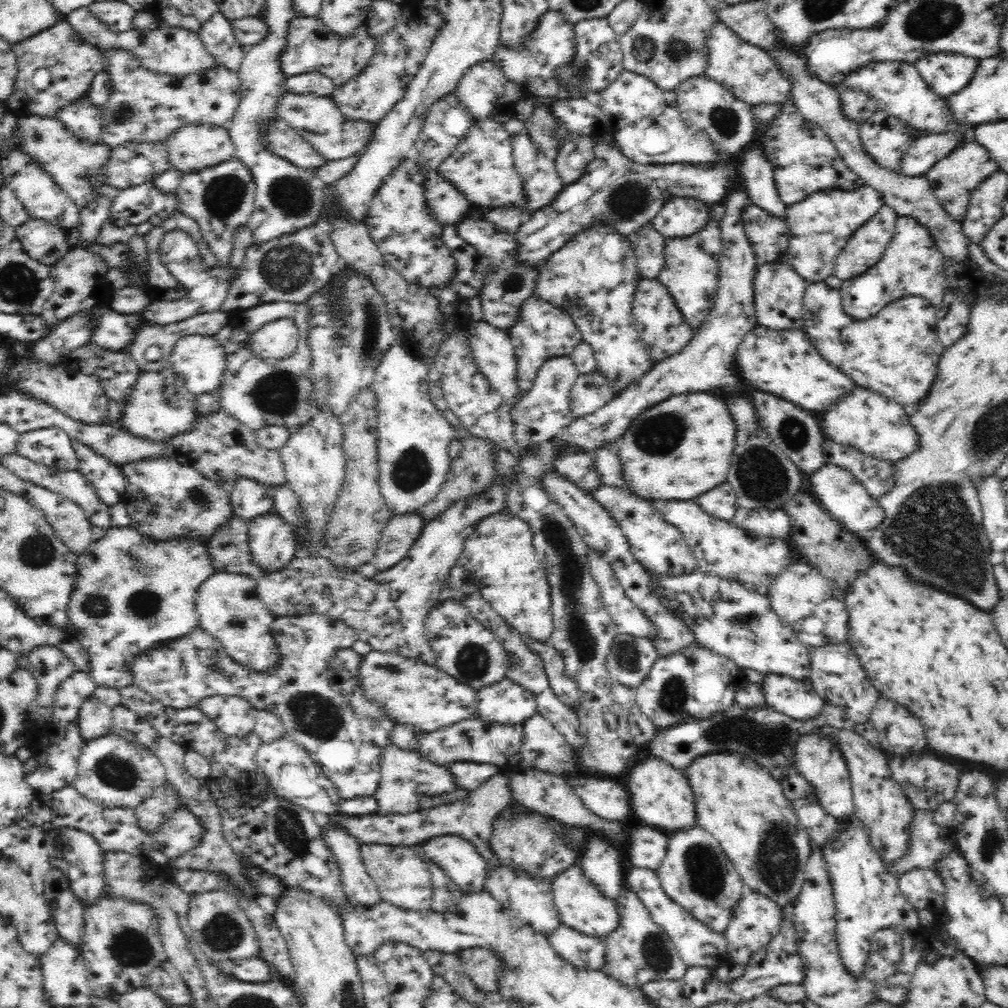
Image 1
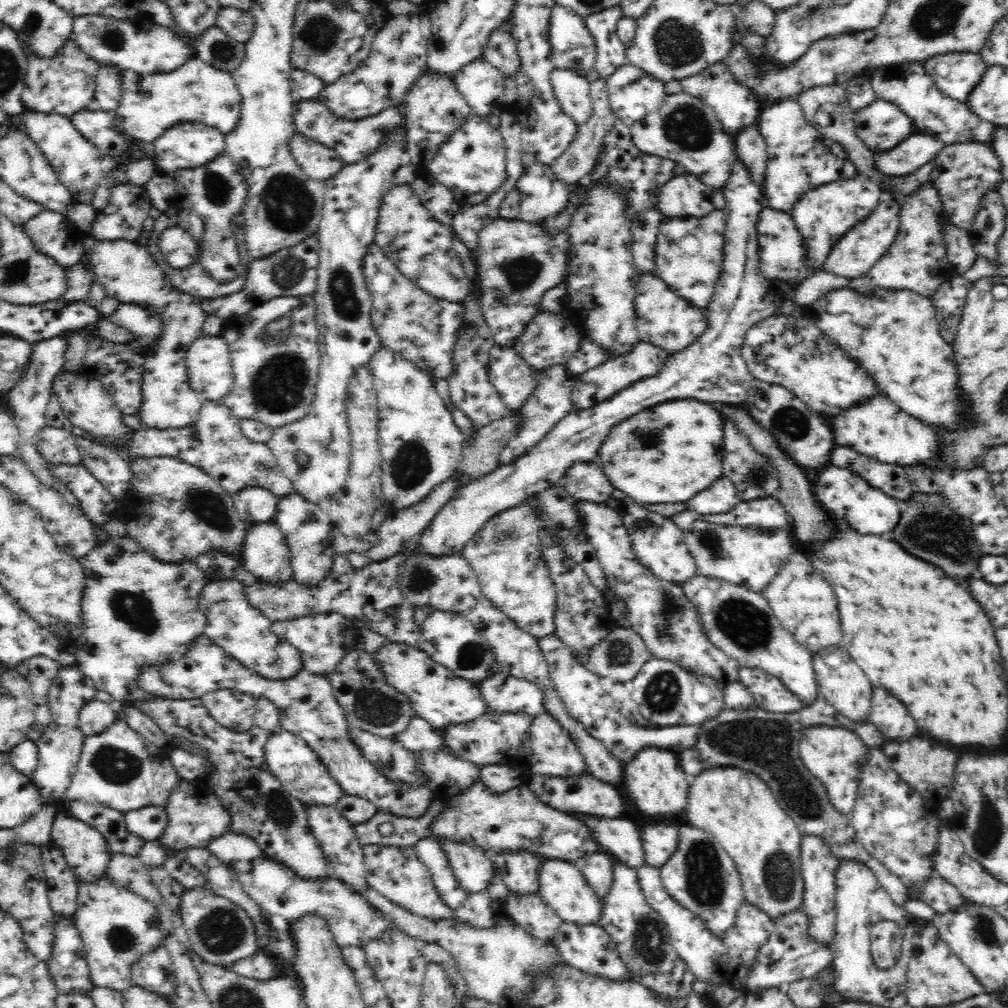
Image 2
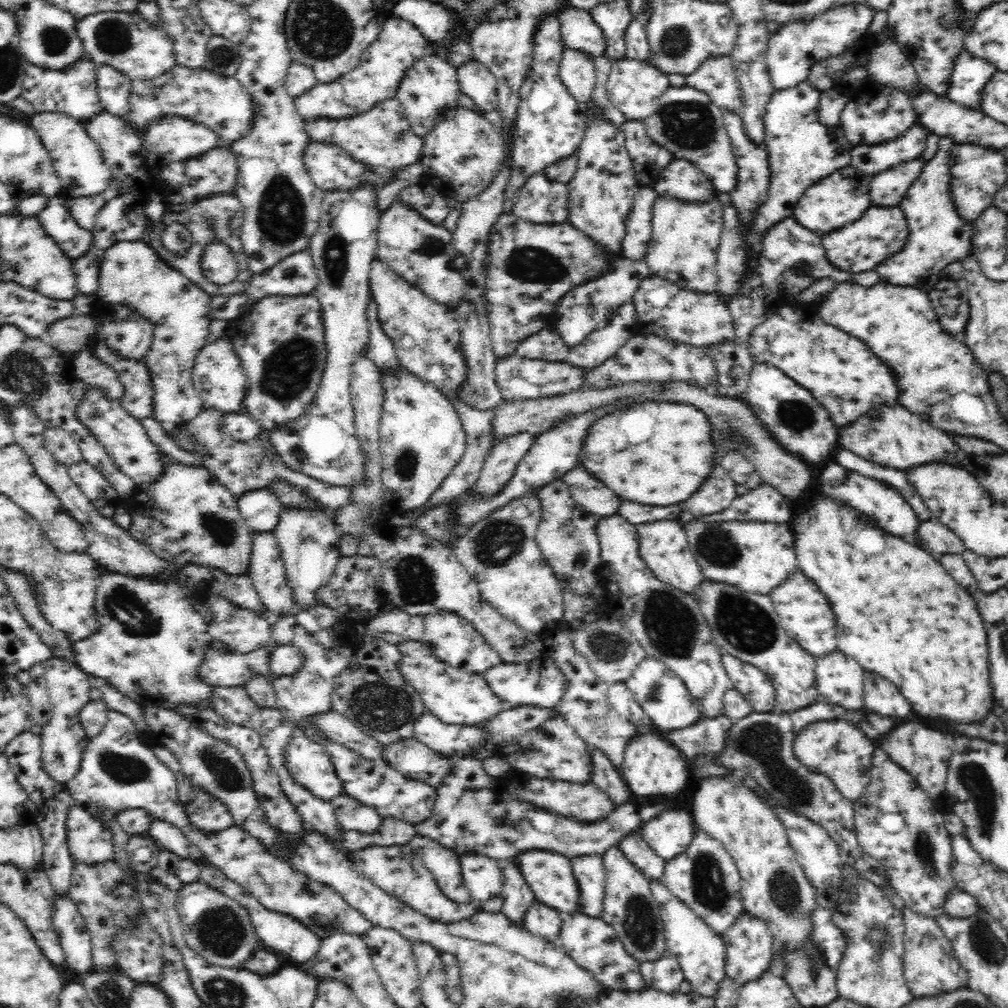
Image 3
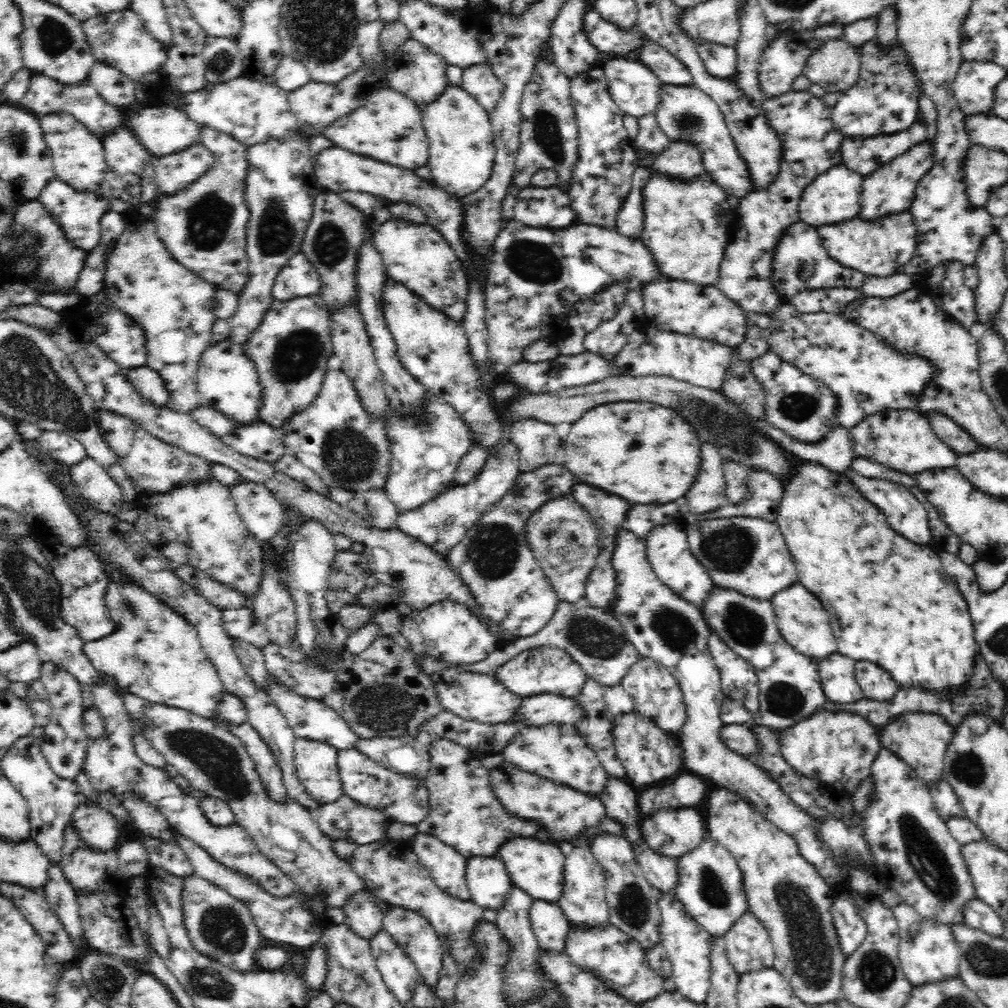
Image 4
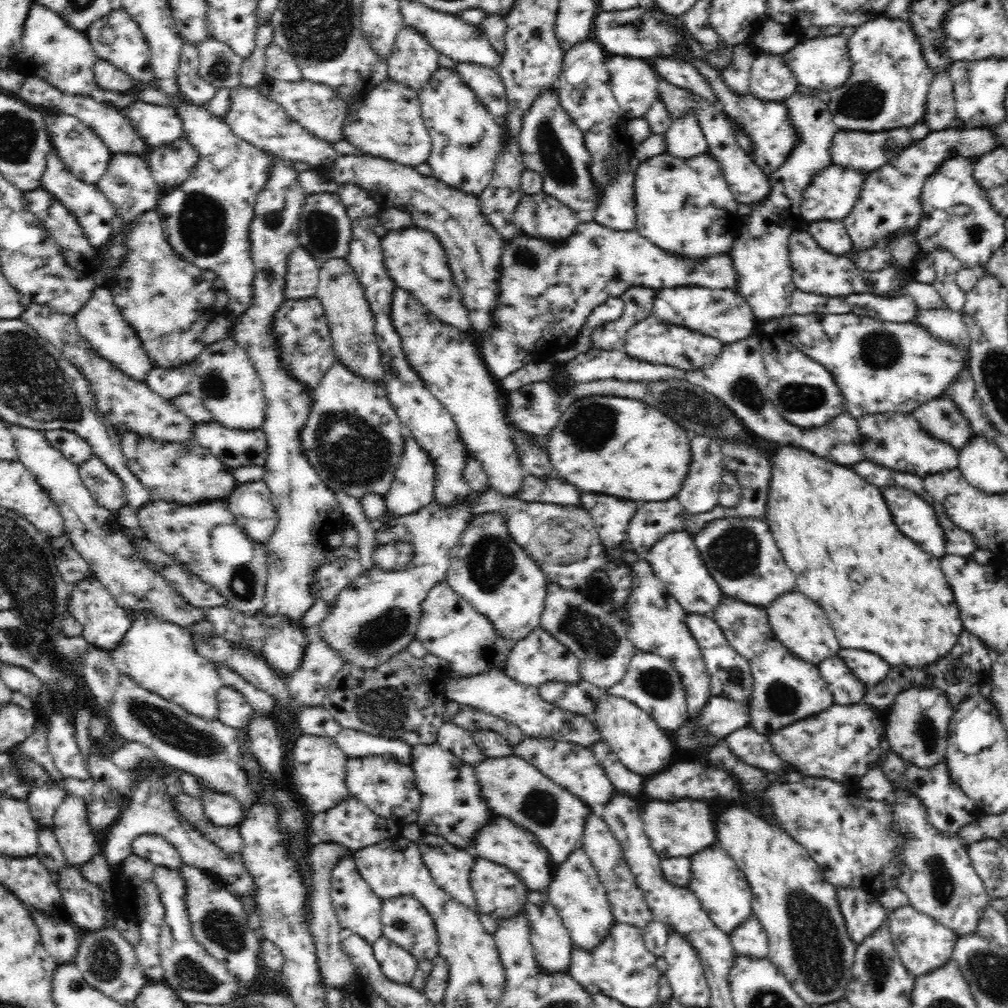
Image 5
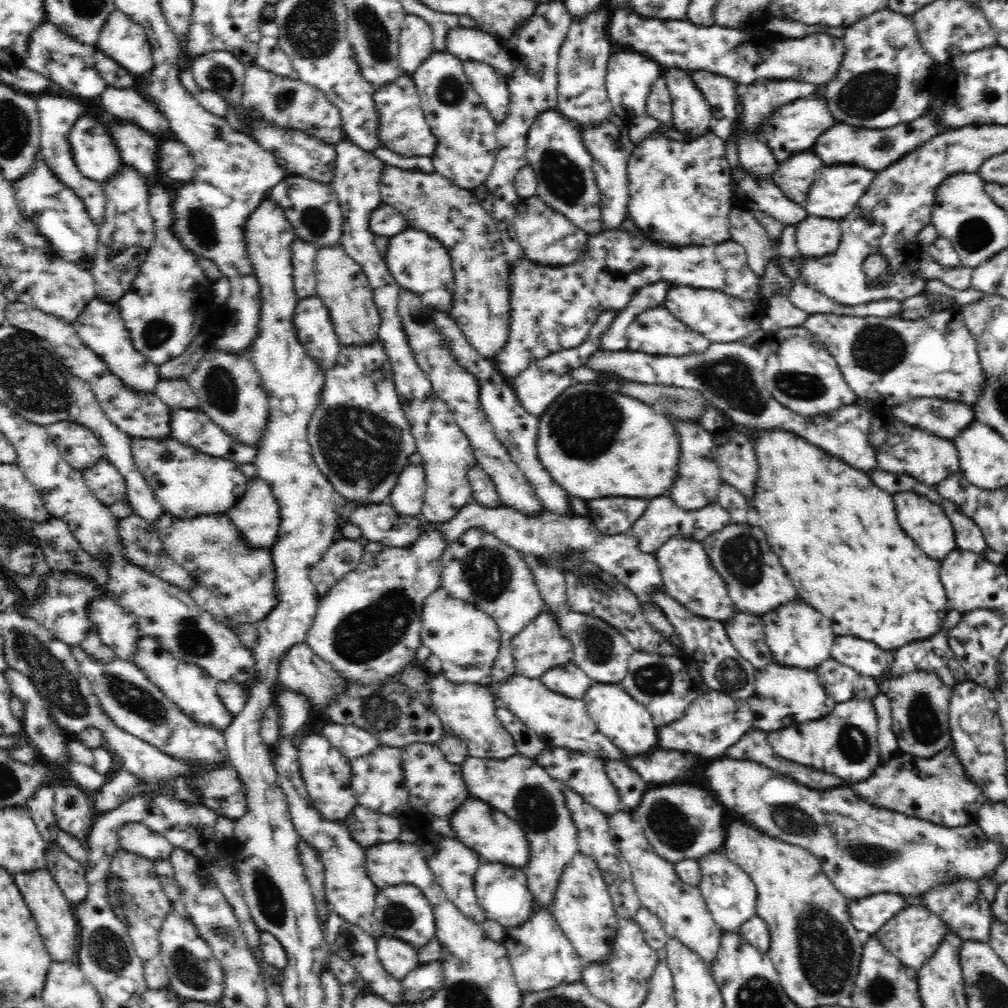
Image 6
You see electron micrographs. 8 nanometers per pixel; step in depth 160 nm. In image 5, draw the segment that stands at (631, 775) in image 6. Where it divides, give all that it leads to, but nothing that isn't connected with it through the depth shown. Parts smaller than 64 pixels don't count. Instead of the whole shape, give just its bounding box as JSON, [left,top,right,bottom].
[590,740,644,799]

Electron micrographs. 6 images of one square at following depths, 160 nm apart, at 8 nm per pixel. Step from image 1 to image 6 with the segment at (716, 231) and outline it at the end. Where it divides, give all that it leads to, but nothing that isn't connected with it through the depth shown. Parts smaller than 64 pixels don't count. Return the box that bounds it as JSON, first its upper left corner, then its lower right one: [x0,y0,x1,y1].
[627,132,736,247]

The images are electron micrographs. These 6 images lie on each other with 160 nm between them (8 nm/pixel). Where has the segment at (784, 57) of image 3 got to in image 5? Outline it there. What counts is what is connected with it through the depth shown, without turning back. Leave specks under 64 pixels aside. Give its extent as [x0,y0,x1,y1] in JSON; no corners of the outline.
[749,52,798,103]

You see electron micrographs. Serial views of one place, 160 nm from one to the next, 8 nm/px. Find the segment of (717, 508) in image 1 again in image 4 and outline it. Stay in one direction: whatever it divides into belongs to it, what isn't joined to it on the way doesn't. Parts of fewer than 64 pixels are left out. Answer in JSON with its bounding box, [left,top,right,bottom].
[686,444,729,514]

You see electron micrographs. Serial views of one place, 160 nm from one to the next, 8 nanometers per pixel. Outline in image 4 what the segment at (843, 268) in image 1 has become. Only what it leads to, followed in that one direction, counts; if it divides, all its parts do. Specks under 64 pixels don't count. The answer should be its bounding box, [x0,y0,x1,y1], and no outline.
[817,211,917,278]

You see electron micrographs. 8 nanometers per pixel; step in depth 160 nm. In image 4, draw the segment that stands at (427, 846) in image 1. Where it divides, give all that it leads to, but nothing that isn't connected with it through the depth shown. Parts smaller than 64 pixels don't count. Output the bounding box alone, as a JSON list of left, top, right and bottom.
[465,856,513,908]

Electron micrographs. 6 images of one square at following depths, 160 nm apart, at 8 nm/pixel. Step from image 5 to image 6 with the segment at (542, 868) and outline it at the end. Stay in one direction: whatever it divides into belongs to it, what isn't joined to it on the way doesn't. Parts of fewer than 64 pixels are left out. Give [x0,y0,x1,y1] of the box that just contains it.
[451,796,531,869]

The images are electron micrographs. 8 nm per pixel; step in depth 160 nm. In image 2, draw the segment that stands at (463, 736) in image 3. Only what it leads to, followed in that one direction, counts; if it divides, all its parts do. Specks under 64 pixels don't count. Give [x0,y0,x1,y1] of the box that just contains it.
[393,717,444,753]

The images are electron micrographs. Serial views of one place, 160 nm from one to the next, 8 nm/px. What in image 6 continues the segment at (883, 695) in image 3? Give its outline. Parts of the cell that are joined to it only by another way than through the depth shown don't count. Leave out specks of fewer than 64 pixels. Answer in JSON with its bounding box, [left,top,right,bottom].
[831,636,890,679]

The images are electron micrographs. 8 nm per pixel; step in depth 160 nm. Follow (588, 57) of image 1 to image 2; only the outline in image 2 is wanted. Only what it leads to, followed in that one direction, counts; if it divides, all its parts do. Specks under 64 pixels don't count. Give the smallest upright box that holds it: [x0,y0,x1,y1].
[584,5,627,80]

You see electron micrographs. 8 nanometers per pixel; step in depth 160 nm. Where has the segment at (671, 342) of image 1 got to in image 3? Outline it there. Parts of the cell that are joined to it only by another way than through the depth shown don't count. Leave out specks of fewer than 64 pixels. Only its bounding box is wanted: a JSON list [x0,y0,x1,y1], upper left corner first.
[631,274,734,347]

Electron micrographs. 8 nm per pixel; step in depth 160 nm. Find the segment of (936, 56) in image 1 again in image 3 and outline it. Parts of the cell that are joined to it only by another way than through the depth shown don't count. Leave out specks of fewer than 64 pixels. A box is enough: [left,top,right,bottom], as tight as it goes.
[946,49,996,109]

